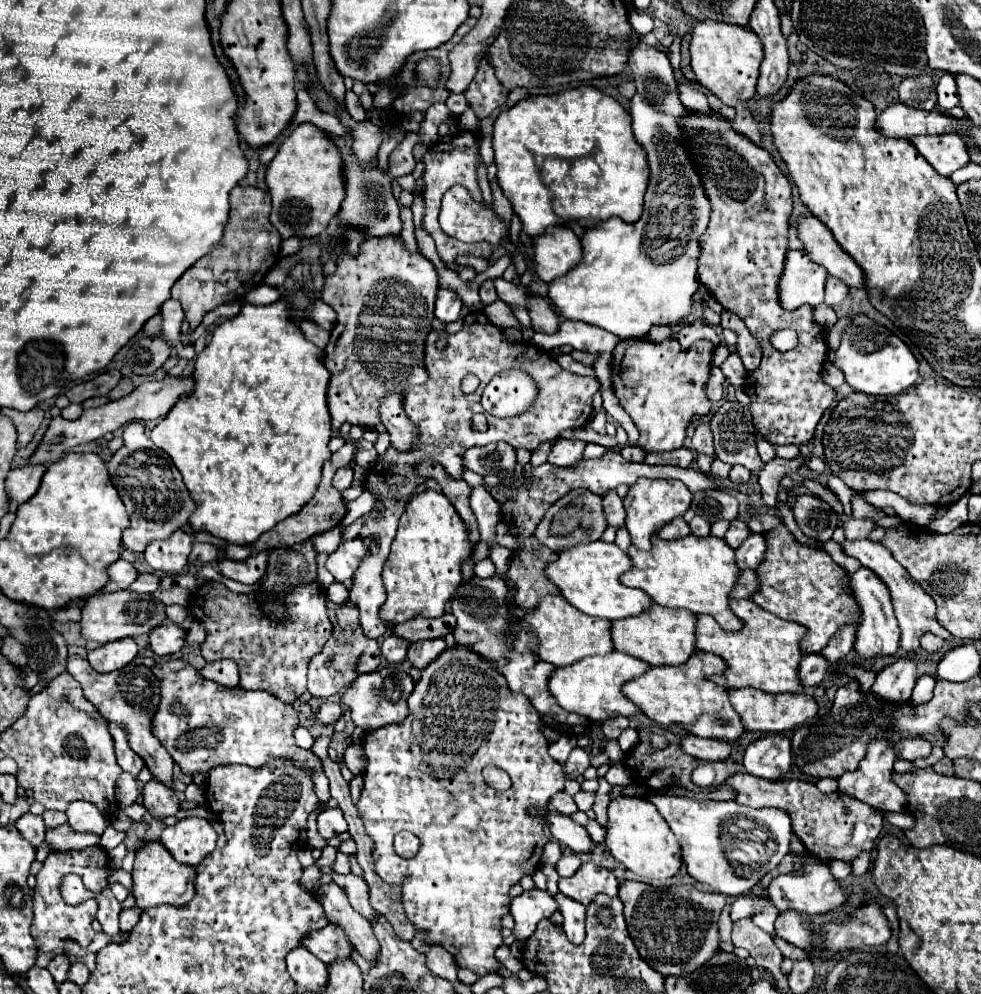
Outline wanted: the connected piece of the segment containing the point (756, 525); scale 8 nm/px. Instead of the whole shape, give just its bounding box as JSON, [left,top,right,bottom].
[748,514,782,534]

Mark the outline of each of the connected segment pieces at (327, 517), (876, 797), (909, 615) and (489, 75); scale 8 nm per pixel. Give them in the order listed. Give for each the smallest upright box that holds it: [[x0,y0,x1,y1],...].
[[250,442,354,556],[838,734,906,812],[842,540,953,652],[464,60,508,120]]

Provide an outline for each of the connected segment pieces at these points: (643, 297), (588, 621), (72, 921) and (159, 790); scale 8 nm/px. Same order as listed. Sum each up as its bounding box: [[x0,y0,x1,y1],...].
[[548,40,712,340],[522,596,614,668],[32,846,108,968],[144,778,178,818]]

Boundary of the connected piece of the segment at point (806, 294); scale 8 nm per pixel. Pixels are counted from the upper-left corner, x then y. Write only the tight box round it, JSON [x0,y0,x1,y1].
[780,250,828,310]

